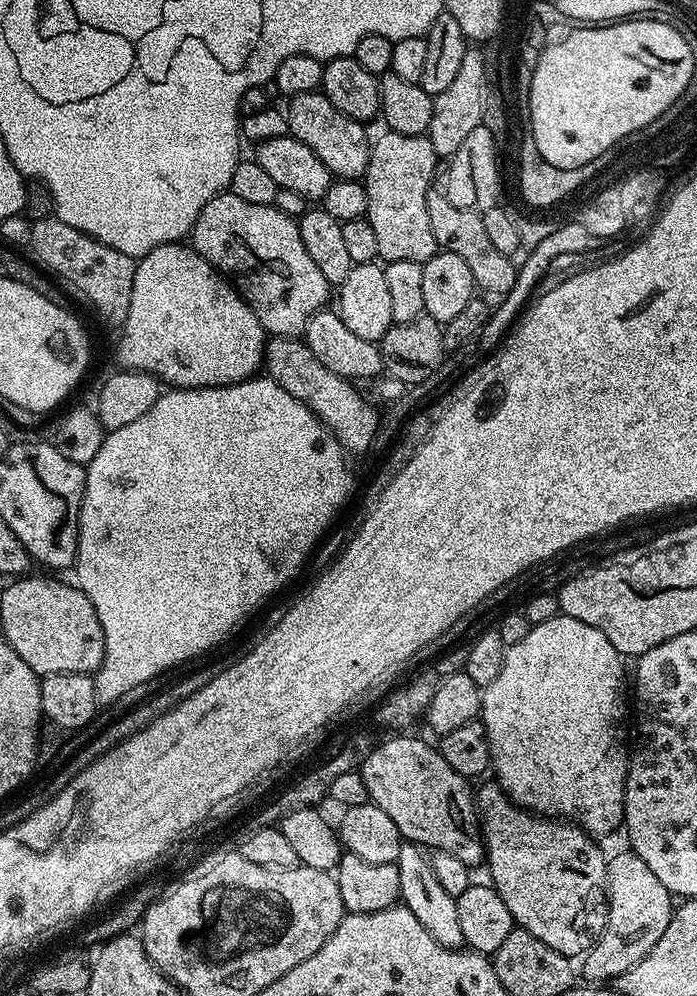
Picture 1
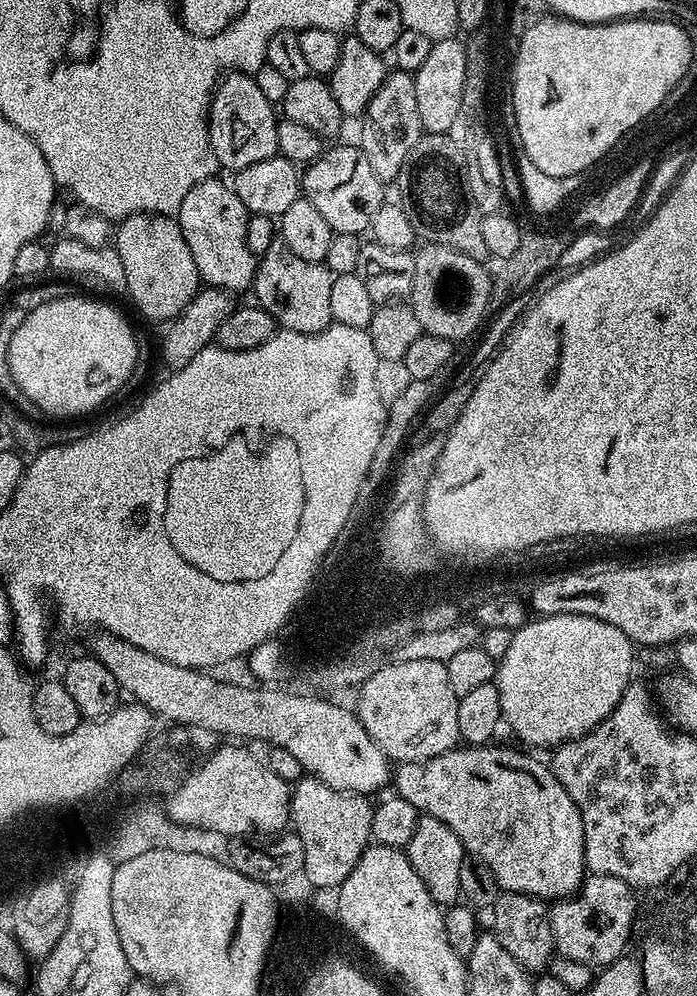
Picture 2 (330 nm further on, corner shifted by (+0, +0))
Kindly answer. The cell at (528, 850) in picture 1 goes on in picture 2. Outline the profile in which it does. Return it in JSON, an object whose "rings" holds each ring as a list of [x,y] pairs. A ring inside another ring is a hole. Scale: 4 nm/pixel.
{"rings":[[[457,746],[450,752],[443,752],[434,758],[426,758],[425,760],[410,760],[399,765],[400,768],[395,769],[394,784],[396,780],[395,795],[406,798],[406,802],[410,802],[410,806],[414,806],[420,813],[430,818],[438,818],[438,822],[442,822],[446,826],[450,826],[450,830],[454,830],[454,834],[458,834],[458,838],[462,842],[465,853],[470,856],[476,856],[482,862],[486,862],[486,866],[490,866],[490,874],[494,874],[494,878],[498,882],[498,886],[505,892],[517,892],[518,894],[526,894],[534,897],[535,900],[545,902],[555,902],[558,900],[567,900],[570,896],[575,896],[580,891],[580,885],[586,879],[586,865],[584,863],[584,831],[582,830],[582,814],[578,814],[578,806],[574,802],[574,798],[570,798],[570,794],[566,794],[566,786],[562,786],[562,782],[558,782],[558,778],[554,778],[551,767],[547,763],[544,764],[540,760],[535,760],[532,756],[527,756],[524,752],[519,752],[516,748],[492,748],[493,746]]]}

